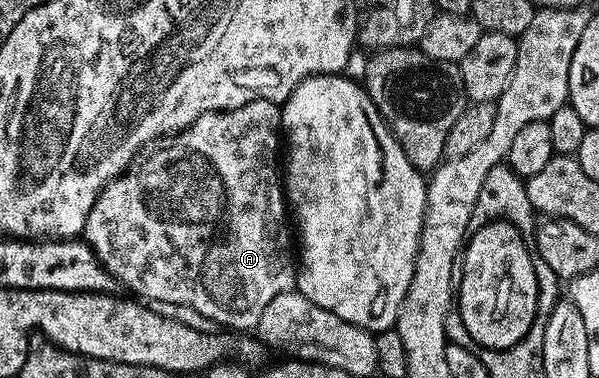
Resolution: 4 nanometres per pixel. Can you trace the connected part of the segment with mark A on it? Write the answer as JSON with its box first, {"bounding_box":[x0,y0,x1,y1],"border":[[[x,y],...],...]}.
{"bounding_box":[82,99,298,333],"border":[[[255,99],[229,111],[208,111],[194,120],[189,127],[175,132],[167,141],[156,145],[161,147],[153,146],[147,154],[137,158],[128,170],[104,186],[102,193],[94,201],[94,209],[90,209],[86,217],[82,238],[121,288],[129,287],[133,291],[129,291],[133,296],[144,301],[162,301],[179,307],[189,307],[202,313],[202,317],[212,319],[221,328],[235,329],[240,333],[255,328],[258,317],[262,317],[262,309],[266,309],[266,305],[270,305],[274,297],[295,288],[298,263],[294,258],[294,235],[290,230],[290,215],[286,210],[286,196],[278,159],[276,163],[276,154],[279,151],[281,154],[282,151],[280,112],[281,108],[268,99]]]}

